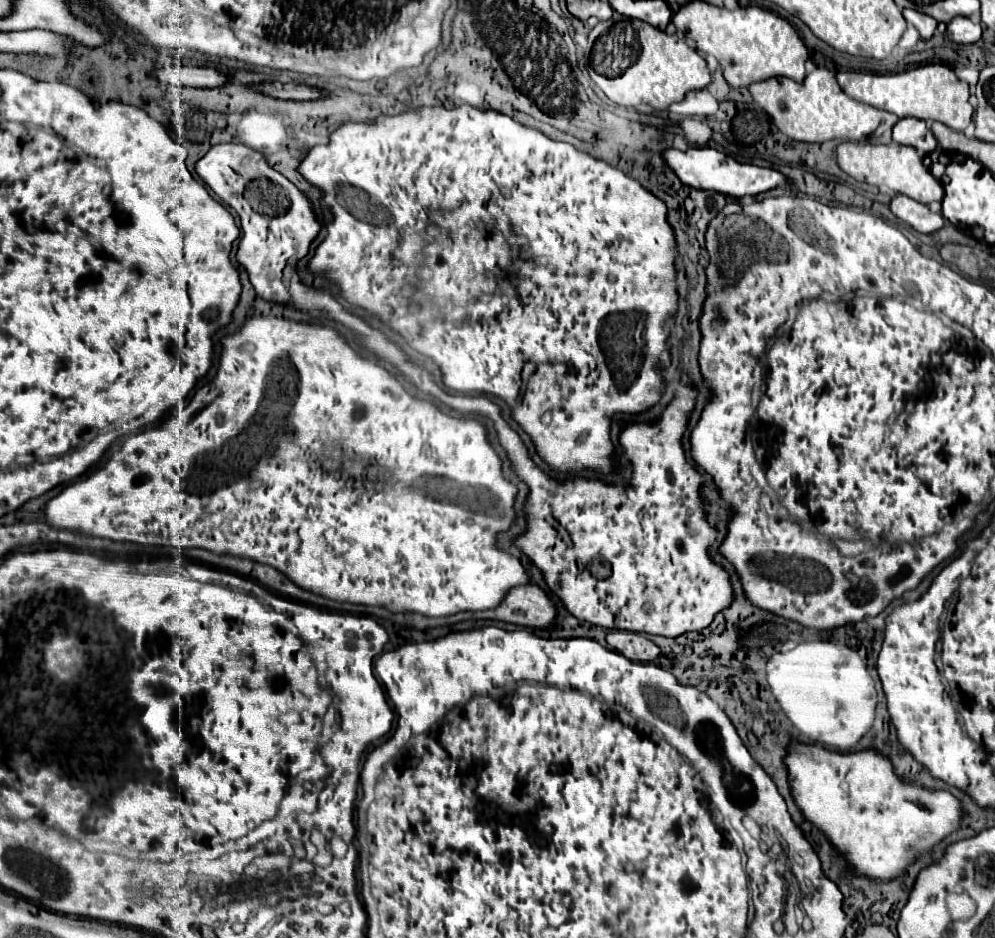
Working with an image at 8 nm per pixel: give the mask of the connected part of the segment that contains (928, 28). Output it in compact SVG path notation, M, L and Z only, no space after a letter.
M903 9L903 17L907 23L911 23L913 27L917 27L917 31L921 33L923 39L931 39L933 33L937 31L937 21L921 11L915 9Z

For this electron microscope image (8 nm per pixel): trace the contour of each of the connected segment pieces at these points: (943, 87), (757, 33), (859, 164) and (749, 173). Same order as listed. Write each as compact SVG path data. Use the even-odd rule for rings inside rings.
M929 63L905 73L897 75L871 75L871 73L839 73L837 81L841 89L867 105L873 105L877 109L885 109L894 113L899 118L916 117L923 121L941 121L943 125L965 131L971 123L973 107L969 103L969 85L961 81L955 71L943 63Z
M691 1L675 13L673 23L679 33L695 41L699 51L713 55L719 61L723 77L731 87L749 87L751 83L773 75L785 75L793 81L805 79L807 47L785 19L769 11L759 7L739 7L729 11L705 1Z
M841 143L837 147L837 161L839 167L851 175L857 181L875 185L875 187L889 187L895 193L907 195L921 203L941 201L943 199L943 187L941 183L927 171L923 161L919 159L917 151L913 147L905 145L871 145L871 143Z
M669 147L661 153L661 157L667 163L667 167L671 167L671 171L681 179L681 183L685 183L687 187L693 187L693 189L717 191L717 193L723 193L729 197L743 199L743 197L753 197L757 193L769 191L773 187L785 187L785 177L779 171L739 163L733 157L729 157L717 149L711 149L711 147L689 147L687 151Z

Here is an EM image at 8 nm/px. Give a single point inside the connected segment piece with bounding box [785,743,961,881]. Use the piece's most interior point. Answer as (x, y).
(880, 824)

